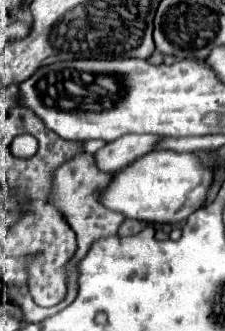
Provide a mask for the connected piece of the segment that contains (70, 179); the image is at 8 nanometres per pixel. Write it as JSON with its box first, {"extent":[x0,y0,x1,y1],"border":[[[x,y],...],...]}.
{"extent":[53,152,125,262],"border":[[[87,152],[75,156],[69,162],[65,162],[55,172],[55,184],[57,186],[55,186],[53,202],[65,214],[69,226],[77,234],[77,246],[79,248],[77,248],[77,252],[73,256],[75,262],[85,258],[85,254],[89,252],[89,246],[93,246],[93,242],[97,242],[99,238],[115,236],[121,222],[125,220],[123,214],[117,214],[113,210],[101,206],[101,192],[111,182],[111,178],[113,178],[113,174],[103,174],[103,170],[97,170],[97,164],[93,162],[93,154],[87,154]]]}

